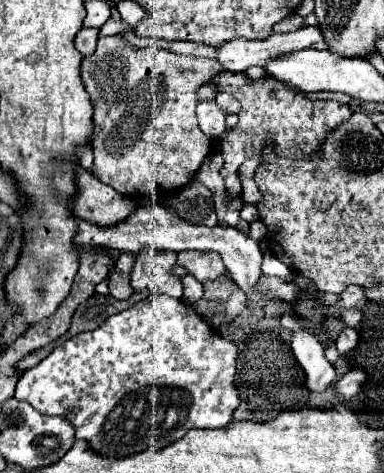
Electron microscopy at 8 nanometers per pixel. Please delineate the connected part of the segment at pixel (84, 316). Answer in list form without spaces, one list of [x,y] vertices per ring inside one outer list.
[[[96,293],[76,309],[76,313],[72,317],[72,327],[62,335],[62,339],[68,341],[70,337],[74,337],[74,335],[78,335],[82,331],[94,331],[108,317],[112,317],[114,313],[120,313],[120,311],[124,311],[128,307],[130,307],[130,299],[118,301],[112,295],[98,295]]]

